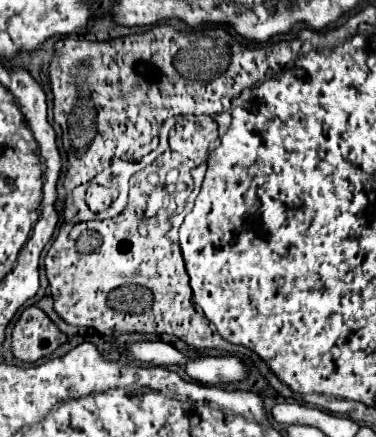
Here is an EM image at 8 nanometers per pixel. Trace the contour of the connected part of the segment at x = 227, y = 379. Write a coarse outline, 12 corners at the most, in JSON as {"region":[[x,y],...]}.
{"region":[[200,355],[184,371],[202,383],[248,375],[234,355]]}

